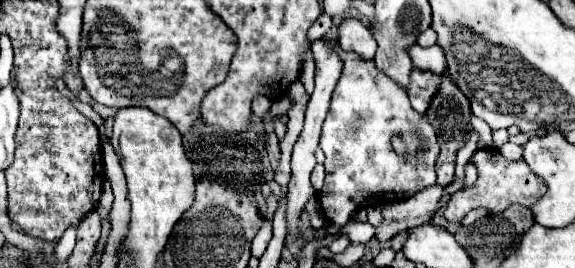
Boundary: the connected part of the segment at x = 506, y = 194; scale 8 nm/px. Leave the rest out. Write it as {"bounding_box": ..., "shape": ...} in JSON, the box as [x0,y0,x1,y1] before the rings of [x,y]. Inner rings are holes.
{"bounding_box":[445,149,545,223],"shape":[[[479,149],[473,153],[469,163],[473,163],[477,167],[479,177],[473,187],[453,193],[453,197],[449,199],[449,203],[445,207],[447,221],[459,223],[463,219],[463,215],[467,215],[471,209],[477,209],[477,207],[483,207],[493,215],[505,211],[513,203],[531,207],[541,197],[541,191],[545,191],[545,181],[541,181],[523,159],[517,159],[517,161],[505,159],[497,149]]]}

